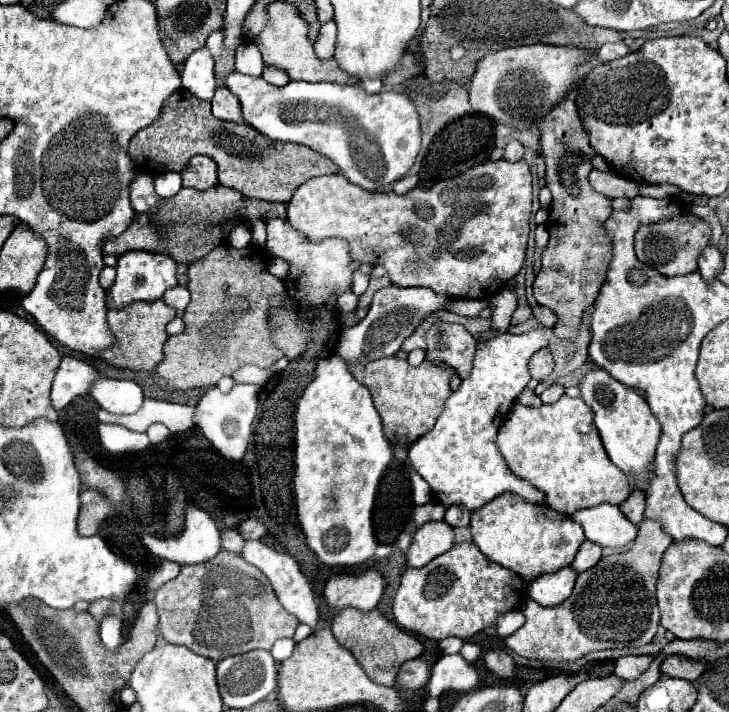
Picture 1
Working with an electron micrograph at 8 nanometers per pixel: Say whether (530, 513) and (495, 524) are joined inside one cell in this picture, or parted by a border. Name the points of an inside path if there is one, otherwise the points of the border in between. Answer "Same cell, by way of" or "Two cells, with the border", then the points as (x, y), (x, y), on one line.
Same cell, by way of (512, 513)

